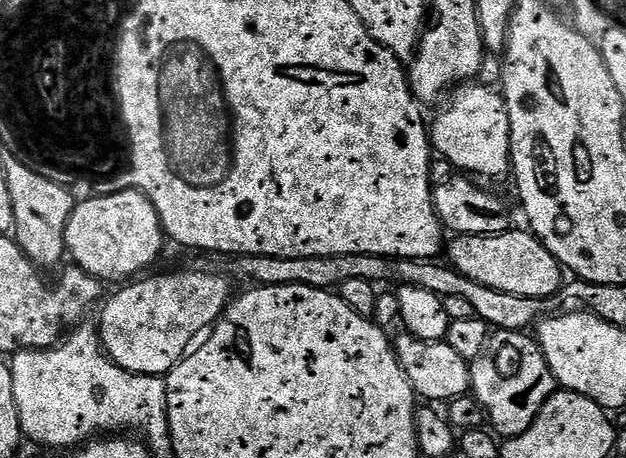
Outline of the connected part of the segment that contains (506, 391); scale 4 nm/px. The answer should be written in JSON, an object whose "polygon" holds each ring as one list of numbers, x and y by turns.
{"polygon":[[502,330,493,333,483,356,475,359,470,369,472,372,471,393,480,401,482,408,486,408,491,429,504,440,517,438,528,431,530,424,534,424,538,412,542,412,542,404,546,404,549,396,555,394,558,389,556,377,552,375,552,369,542,352,539,341,528,332]]}

